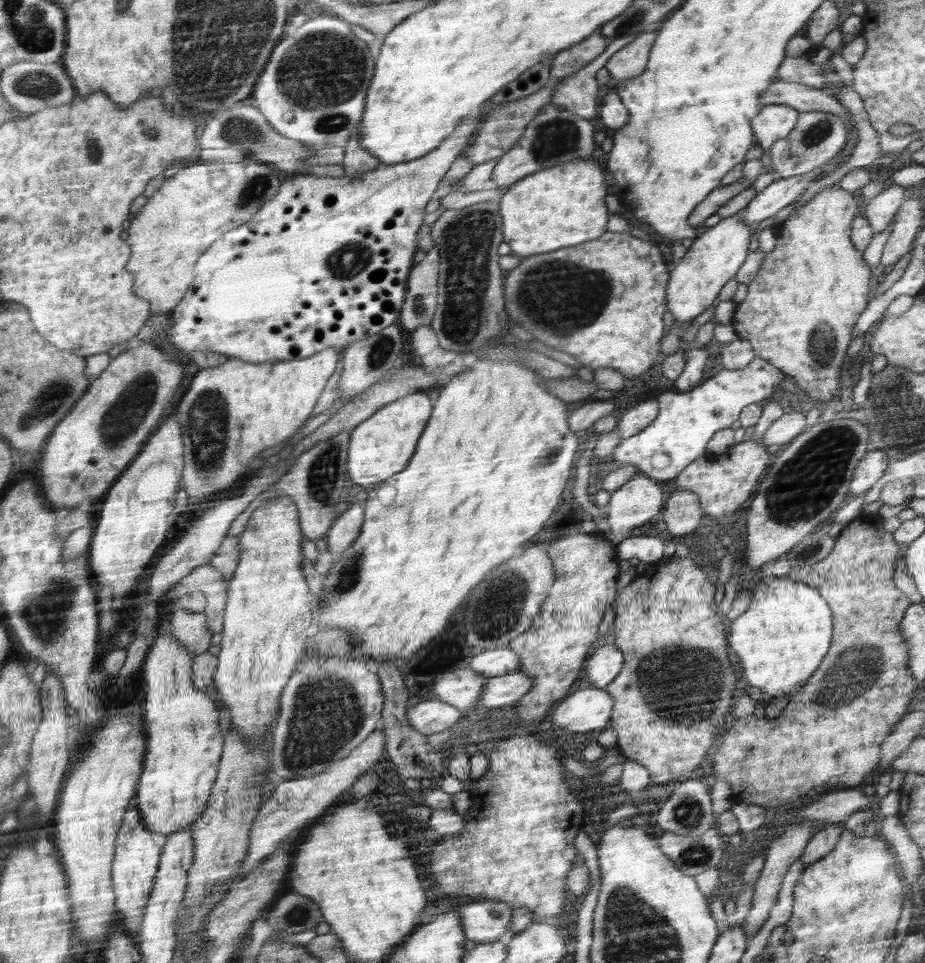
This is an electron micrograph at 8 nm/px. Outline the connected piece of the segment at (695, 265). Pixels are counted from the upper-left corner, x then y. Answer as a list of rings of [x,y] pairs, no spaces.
[[[741,213],[720,219],[708,232],[695,238],[687,254],[678,260],[677,266],[672,270],[667,291],[670,323],[692,322],[712,306],[723,287],[735,277],[744,264],[750,242],[751,226],[743,221]]]

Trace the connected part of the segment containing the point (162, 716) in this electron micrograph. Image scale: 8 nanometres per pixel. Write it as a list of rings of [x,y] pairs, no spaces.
[[[161,620],[160,627],[158,629],[158,636],[154,640],[153,644],[150,646],[150,650],[145,657],[141,674],[145,680],[144,685],[144,709],[147,710],[147,753],[144,757],[144,770],[143,776],[139,780],[139,790],[140,792],[136,793],[136,802],[139,811],[142,813],[143,823],[146,825],[147,829],[150,832],[156,832],[157,835],[166,838],[169,834],[173,832],[178,832],[179,830],[184,830],[187,826],[193,826],[193,822],[199,820],[199,816],[203,814],[207,803],[209,802],[211,796],[211,789],[214,787],[214,778],[218,778],[218,760],[220,760],[220,752],[222,751],[222,728],[220,728],[220,708],[216,702],[212,702],[204,691],[200,691],[195,688],[194,680],[191,679],[192,674],[192,663],[194,660],[195,654],[190,654],[187,650],[187,647],[184,646],[181,642],[178,642],[173,638],[171,632],[169,632],[169,622],[168,620]]]

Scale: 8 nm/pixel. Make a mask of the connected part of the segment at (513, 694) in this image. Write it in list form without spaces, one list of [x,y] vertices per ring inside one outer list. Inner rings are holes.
[[[520,671],[512,674],[504,674],[502,676],[488,677],[487,683],[481,692],[481,698],[477,702],[476,707],[472,709],[472,712],[477,708],[500,708],[505,704],[512,705],[514,702],[520,700],[524,694],[526,694],[533,687],[533,678],[530,675],[521,673]]]

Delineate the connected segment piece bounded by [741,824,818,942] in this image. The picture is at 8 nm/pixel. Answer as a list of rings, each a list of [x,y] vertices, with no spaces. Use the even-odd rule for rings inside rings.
[[[792,825],[791,830],[786,831],[782,837],[775,839],[769,848],[769,855],[766,857],[761,875],[753,886],[753,897],[750,904],[750,908],[744,922],[741,924],[742,930],[744,931],[747,942],[750,942],[756,933],[764,926],[764,922],[768,920],[768,914],[770,909],[776,904],[778,898],[778,892],[781,887],[782,879],[784,874],[788,872],[788,867],[800,856],[803,855],[803,851],[807,848],[811,838],[818,832],[816,826],[804,826]]]

